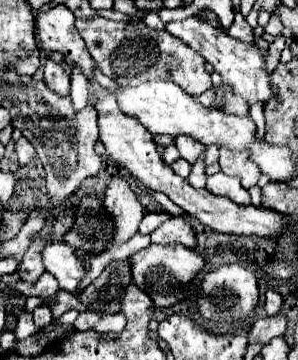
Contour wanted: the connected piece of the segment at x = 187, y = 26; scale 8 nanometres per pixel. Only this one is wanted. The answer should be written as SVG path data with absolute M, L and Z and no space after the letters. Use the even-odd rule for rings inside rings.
M196 17L166 23L166 29L174 37L182 39L192 49L196 49L208 63L212 63L214 71L222 75L222 83L228 85L232 89L232 93L242 97L248 105L254 105L254 103L266 105L268 101L274 99L276 91L274 91L274 87L270 83L270 75L266 71L266 59L264 59L264 55L262 55L262 51L258 47L248 45L244 41L238 41L238 39L230 37L228 33L218 31L212 25L208 25L208 23L204 23L204 21L196 19Z

